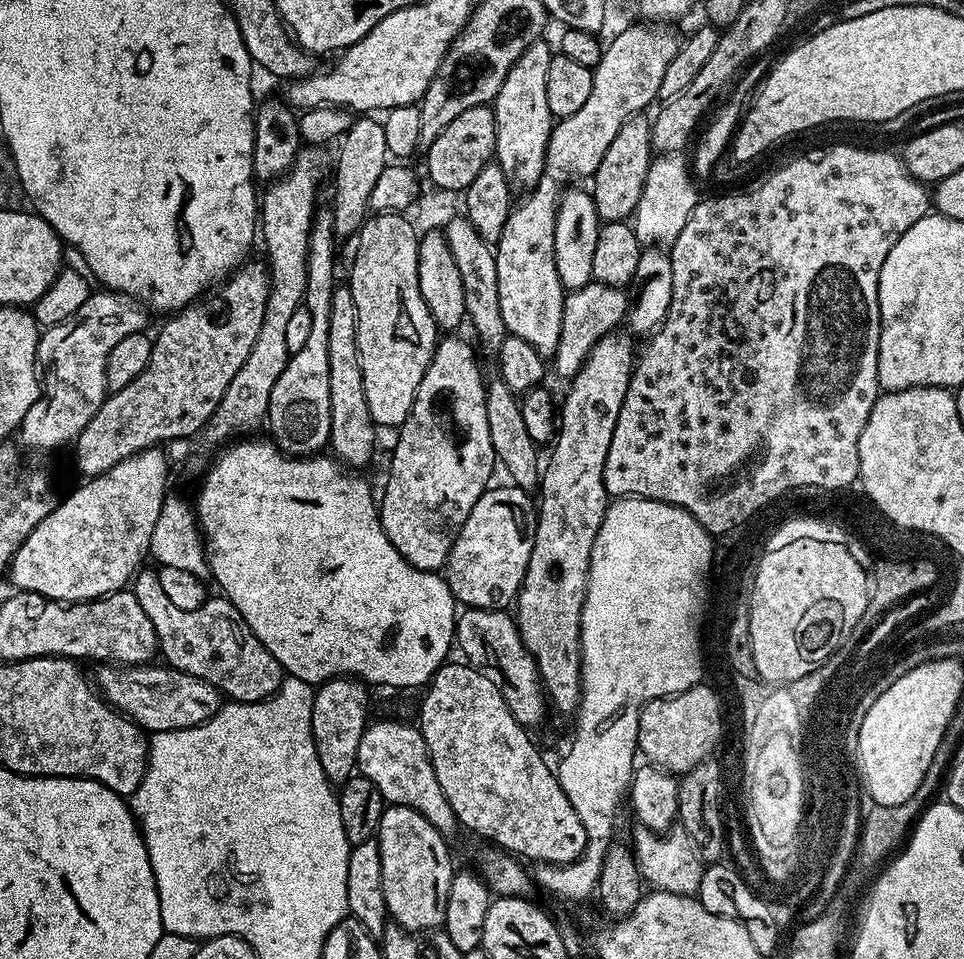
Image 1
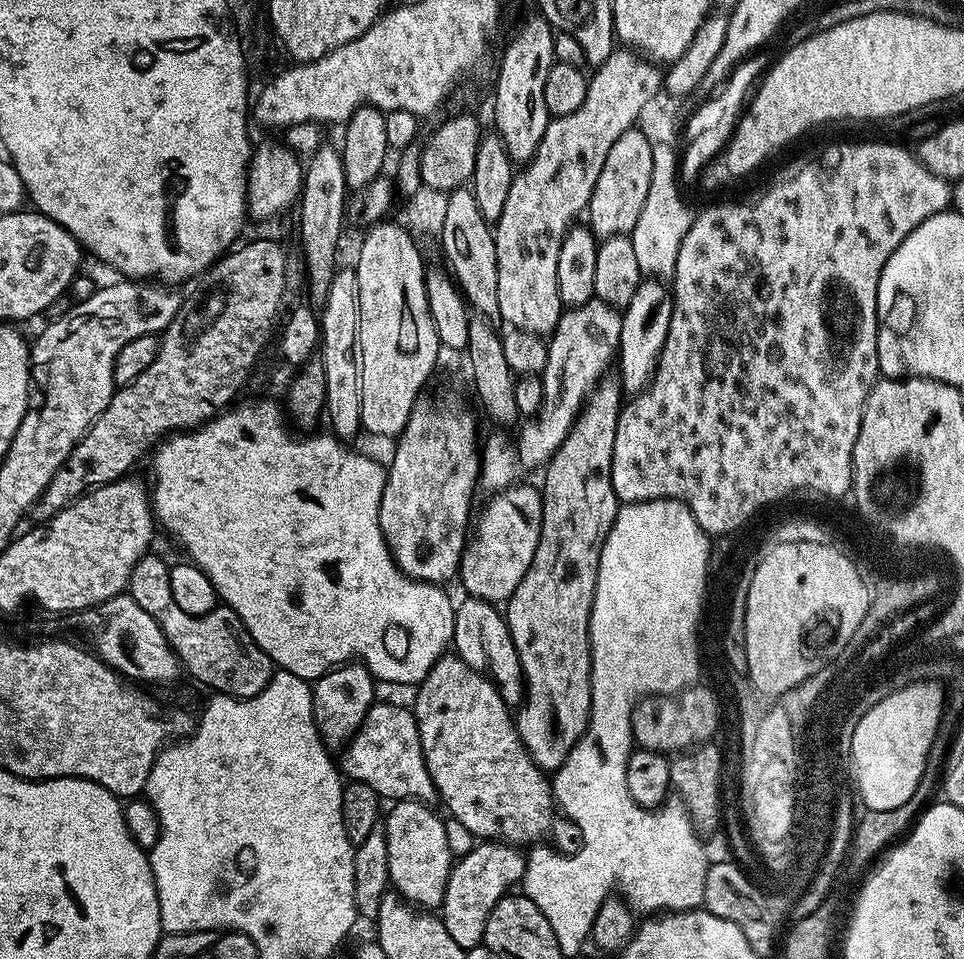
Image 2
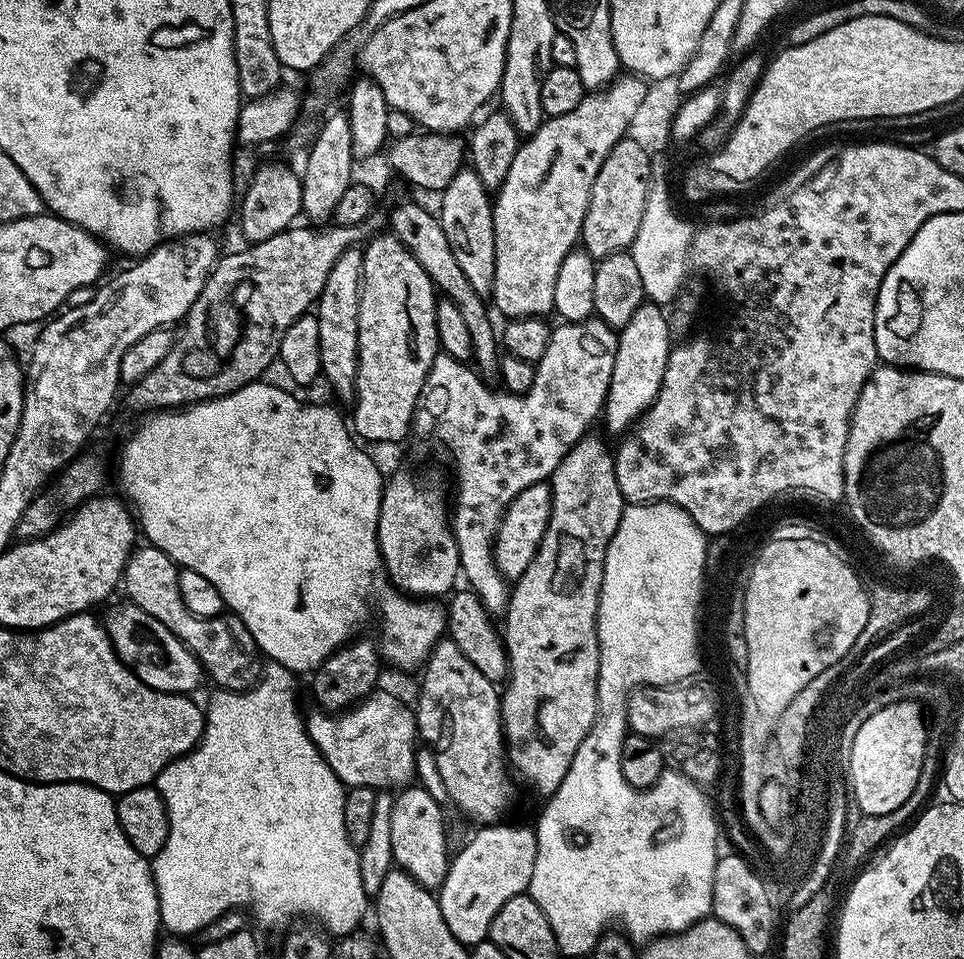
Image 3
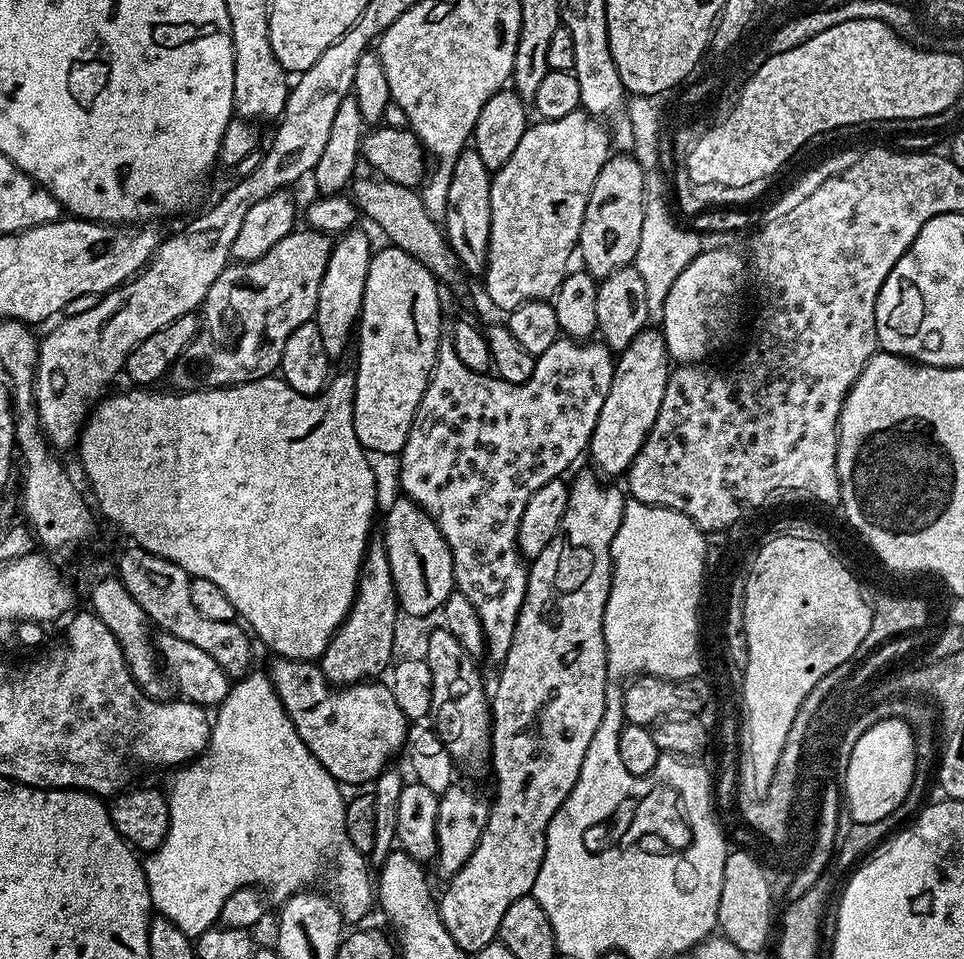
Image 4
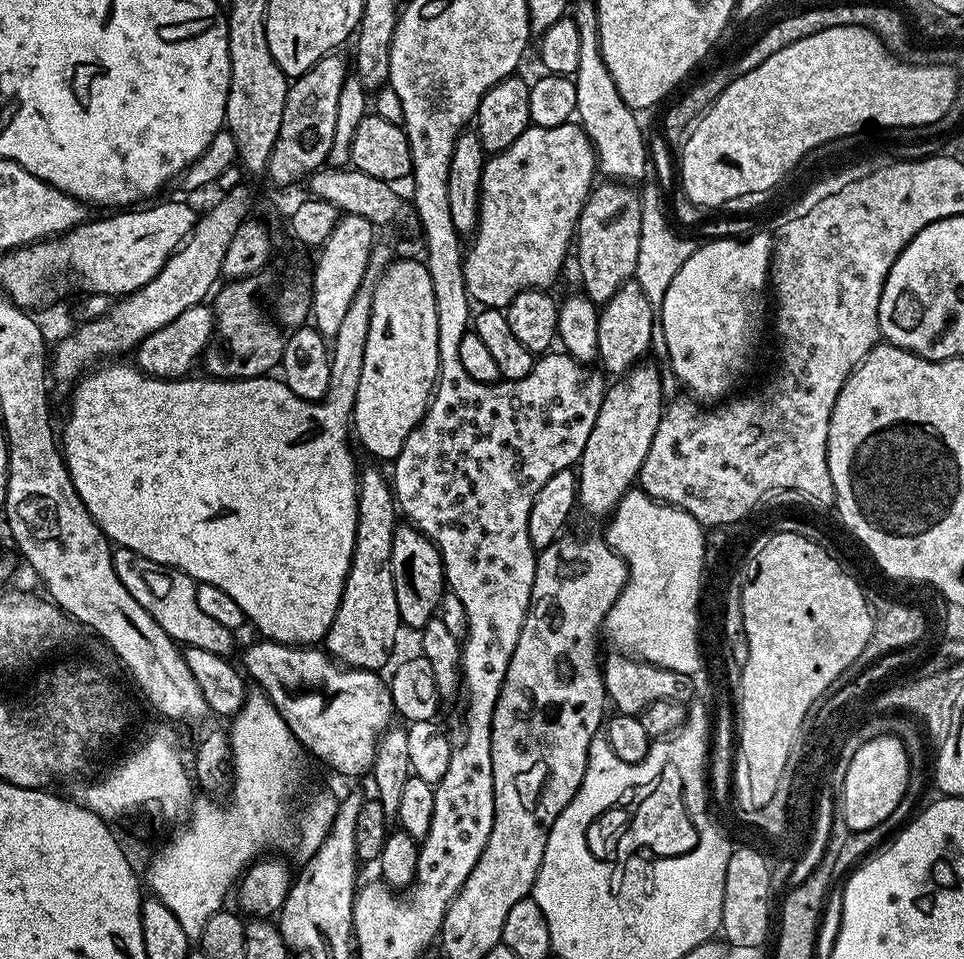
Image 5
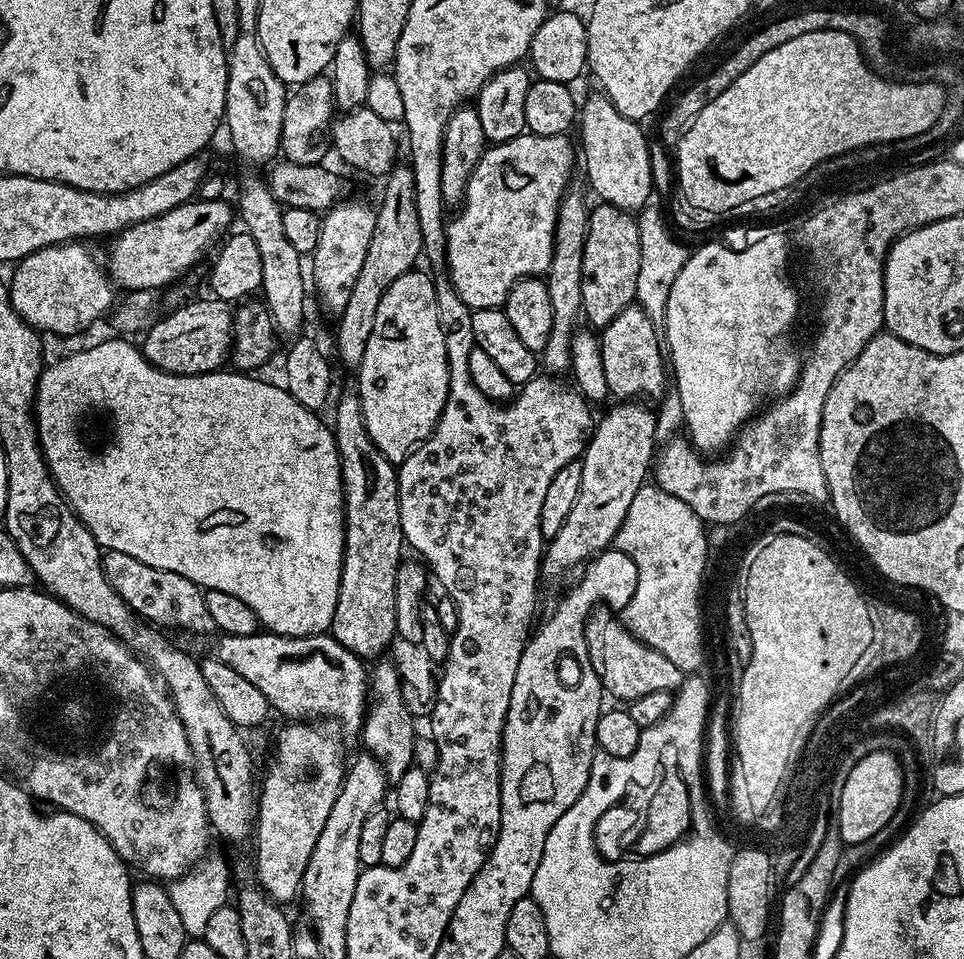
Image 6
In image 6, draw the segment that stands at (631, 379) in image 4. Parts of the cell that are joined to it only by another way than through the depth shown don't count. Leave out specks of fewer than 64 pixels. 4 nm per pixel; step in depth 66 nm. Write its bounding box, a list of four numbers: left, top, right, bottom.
[542,402,658,577]

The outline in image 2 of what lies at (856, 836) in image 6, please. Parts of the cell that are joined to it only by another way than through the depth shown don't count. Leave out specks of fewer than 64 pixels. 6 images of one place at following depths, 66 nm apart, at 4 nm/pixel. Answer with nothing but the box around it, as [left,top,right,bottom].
[851,680,944,811]

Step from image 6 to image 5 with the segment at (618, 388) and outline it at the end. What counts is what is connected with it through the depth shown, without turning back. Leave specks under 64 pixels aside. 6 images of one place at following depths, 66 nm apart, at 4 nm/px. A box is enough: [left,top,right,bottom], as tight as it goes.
[598,279,658,378]

